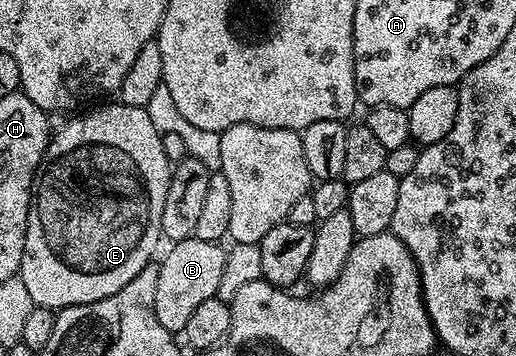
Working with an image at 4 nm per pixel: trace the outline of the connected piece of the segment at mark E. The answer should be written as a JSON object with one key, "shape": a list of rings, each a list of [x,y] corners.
{"shape":[[[113,102],[102,103],[97,106],[102,108],[94,107],[77,114],[82,116],[66,119],[65,125],[52,133],[45,149],[45,158],[35,181],[33,202],[29,206],[19,273],[23,286],[27,286],[27,294],[31,294],[38,308],[60,310],[90,304],[115,294],[115,290],[123,290],[143,266],[151,263],[157,243],[162,243],[163,202],[167,202],[171,171],[171,161],[163,154],[163,133],[155,130],[144,108],[109,103]]]}

